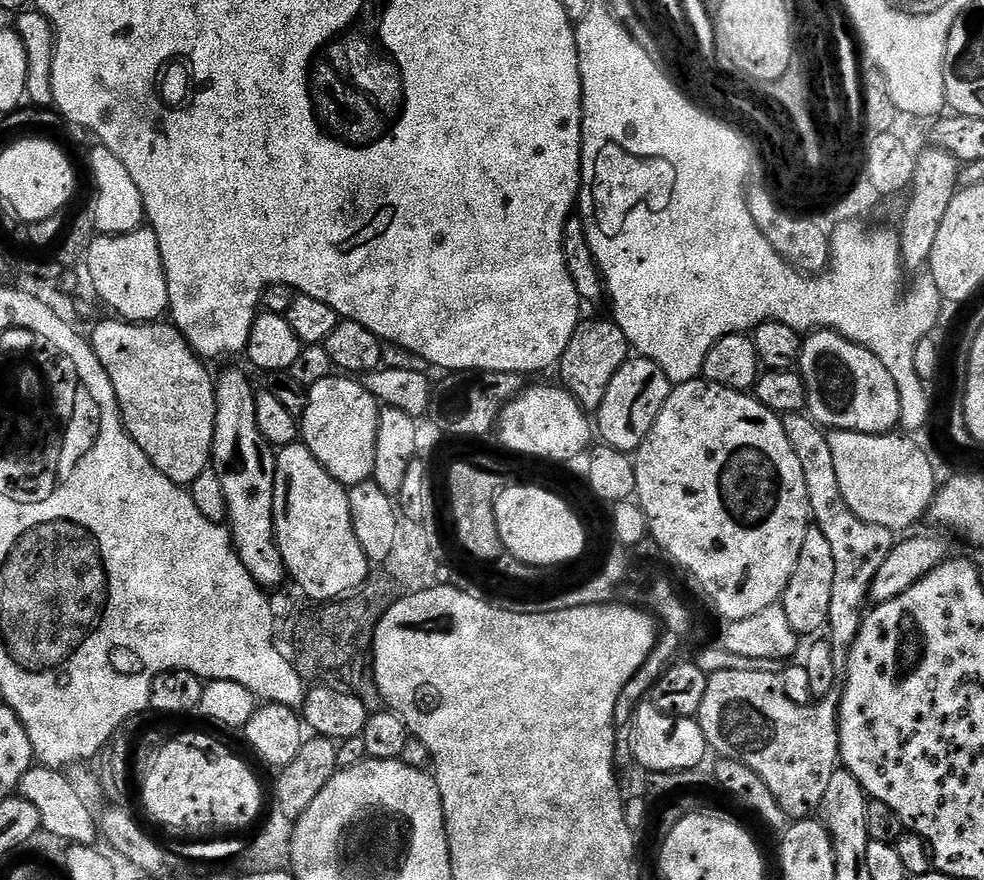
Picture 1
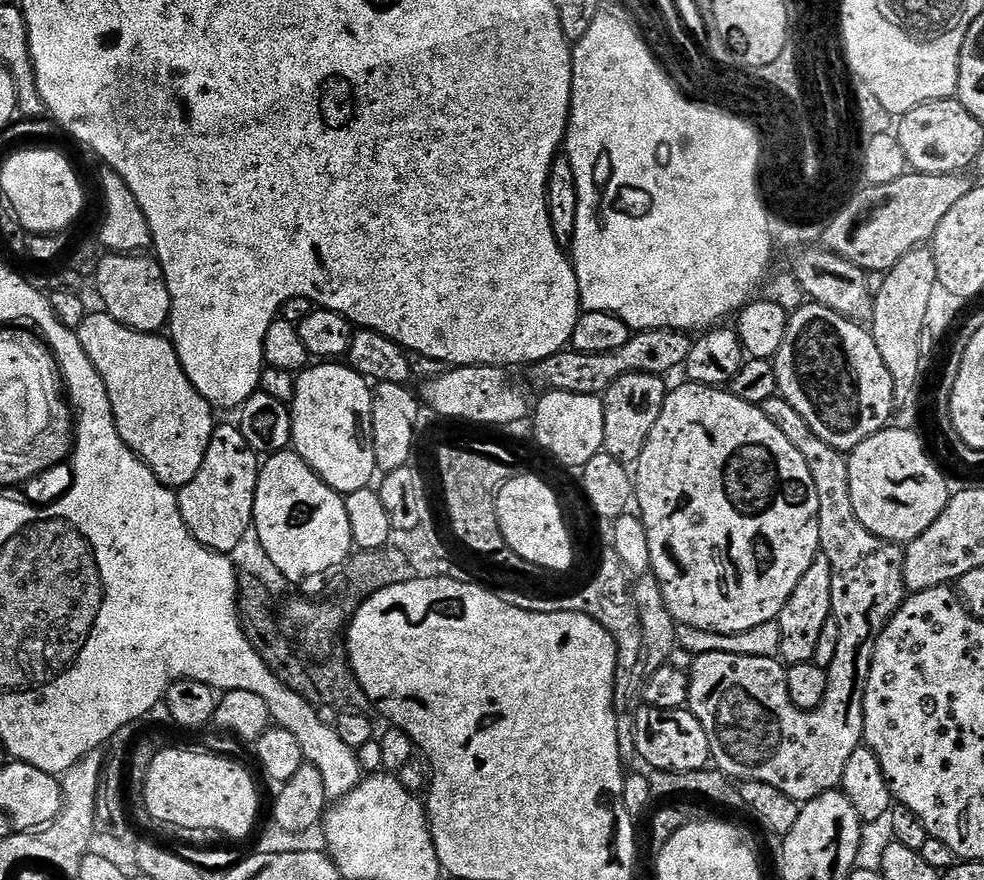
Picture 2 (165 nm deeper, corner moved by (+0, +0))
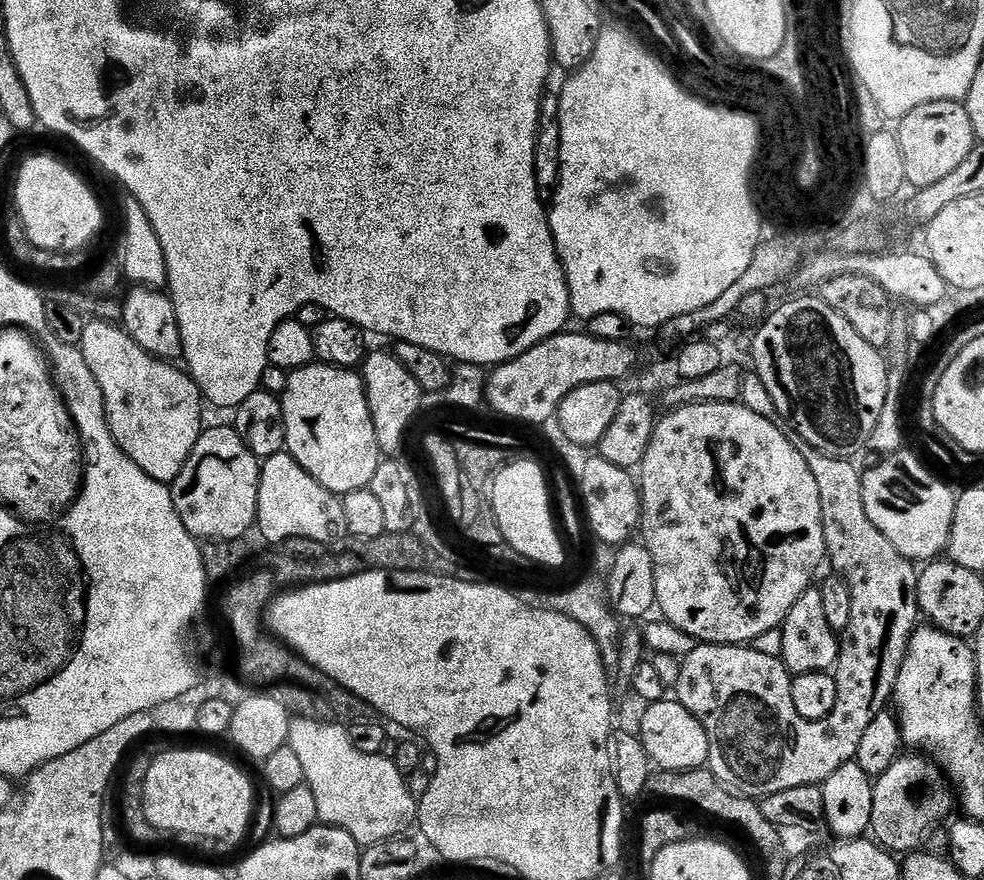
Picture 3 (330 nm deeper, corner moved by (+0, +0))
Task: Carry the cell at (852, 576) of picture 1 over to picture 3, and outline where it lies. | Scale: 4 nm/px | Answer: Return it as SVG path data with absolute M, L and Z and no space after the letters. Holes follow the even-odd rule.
M754 370L745 371L739 403L754 410L754 414L762 414L766 422L774 422L774 426L786 434L790 446L794 446L794 450L806 458L806 466L810 466L810 474L814 474L814 482L818 482L818 498L822 498L826 560L829 565L832 563L831 571L844 580L850 590L850 626L846 626L842 633L840 660L834 669L838 682L838 706L834 706L825 720L810 722L802 718L791 697L791 672L781 658L758 654L754 646L697 643L696 648L680 660L674 696L682 706L686 706L686 710L690 710L690 714L694 714L694 718L698 718L698 722L702 722L706 730L707 767L732 791L742 796L763 798L770 794L782 794L782 790L794 790L794 786L823 785L824 780L838 770L838 766L855 761L862 734L866 734L870 722L874 722L876 715L885 711L893 699L898 670L904 661L912 633L918 627L918 568L913 561L898 554L890 538L886 538L886 534L882 534L882 530L878 530L878 526L866 518L866 502L862 502L864 477L861 469L856 469L851 459L831 456L810 446L810 442L806 442L806 438L802 438L802 434L792 427L788 417L782 415L778 406L774 406L770 390L766 390L762 378L758 378Z

